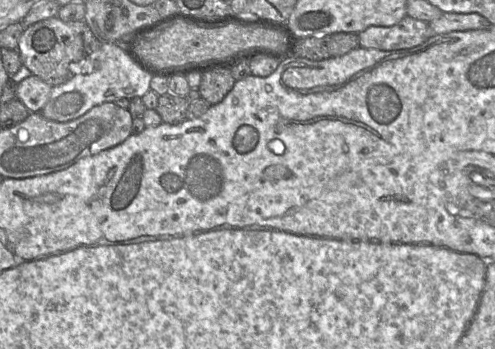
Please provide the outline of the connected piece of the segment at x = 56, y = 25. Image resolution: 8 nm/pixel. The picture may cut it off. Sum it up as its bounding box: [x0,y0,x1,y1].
[18,17,101,87]

